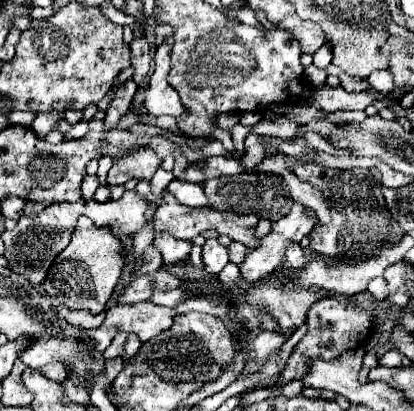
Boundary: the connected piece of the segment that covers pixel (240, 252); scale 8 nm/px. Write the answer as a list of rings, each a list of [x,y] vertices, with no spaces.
[[[231,241],[231,245],[227,247],[229,251],[229,261],[235,263],[235,265],[241,265],[245,261],[245,255],[247,255],[247,247],[239,241]]]

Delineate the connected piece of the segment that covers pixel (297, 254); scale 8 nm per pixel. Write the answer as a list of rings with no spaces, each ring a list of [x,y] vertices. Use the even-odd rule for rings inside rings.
[[[289,243],[287,251],[285,251],[285,259],[287,259],[287,265],[289,265],[291,269],[301,269],[301,267],[307,263],[305,253],[303,253],[303,249],[299,247],[299,243]]]

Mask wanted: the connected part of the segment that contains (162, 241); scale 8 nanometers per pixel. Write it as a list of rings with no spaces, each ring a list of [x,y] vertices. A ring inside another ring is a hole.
[[[157,233],[153,243],[161,251],[165,263],[177,263],[177,261],[185,259],[191,253],[191,247],[193,247],[191,241],[187,241],[187,239],[175,239],[169,233]]]

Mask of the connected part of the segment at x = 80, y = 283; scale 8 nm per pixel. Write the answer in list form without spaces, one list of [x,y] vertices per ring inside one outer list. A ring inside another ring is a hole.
[[[81,217],[73,231],[71,243],[57,255],[49,275],[43,283],[51,297],[57,297],[69,309],[89,309],[93,315],[101,313],[121,277],[127,257],[127,247],[111,227],[97,227],[89,217]]]

